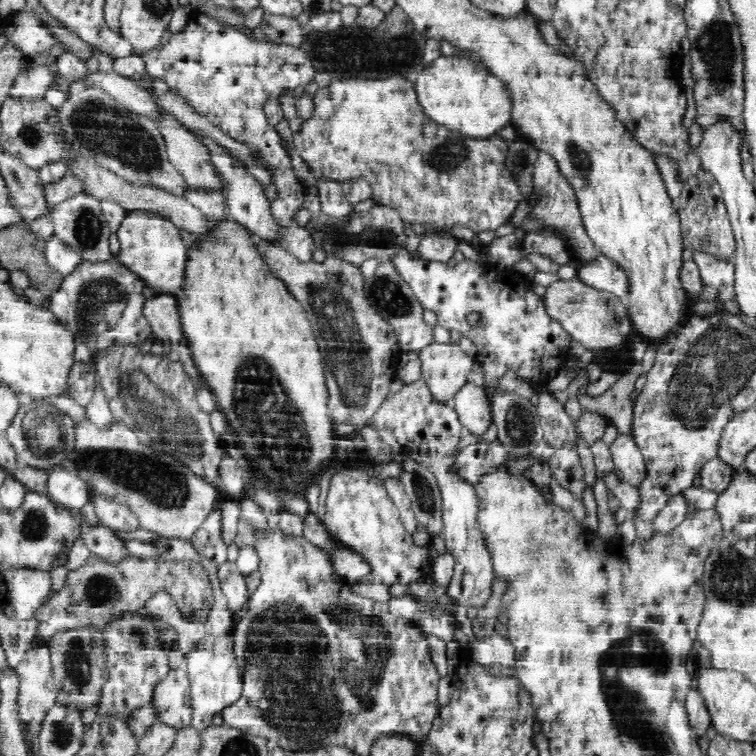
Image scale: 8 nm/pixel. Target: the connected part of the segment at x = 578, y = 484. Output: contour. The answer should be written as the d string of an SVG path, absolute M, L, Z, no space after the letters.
M564 446L548 460L548 465L551 478L554 478L562 488L572 492L576 499L584 498L587 482L577 450L572 446Z

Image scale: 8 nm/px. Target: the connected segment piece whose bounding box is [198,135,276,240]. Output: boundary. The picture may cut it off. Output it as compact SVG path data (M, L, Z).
M201 135L198 139L202 140L210 149L213 160L216 160L216 166L223 169L224 181L228 181L227 191L223 194L226 195L229 208L231 208L230 221L246 228L250 234L276 240L276 227L272 224L272 217L268 215L268 198L264 195L261 184L242 167L237 158L229 154L227 149L218 146L204 135Z

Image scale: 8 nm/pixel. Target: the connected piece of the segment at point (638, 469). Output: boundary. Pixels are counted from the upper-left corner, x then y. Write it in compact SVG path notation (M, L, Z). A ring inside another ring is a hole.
M618 433L616 440L609 446L609 452L613 469L622 473L622 480L636 487L638 482L644 478L645 461L639 447L635 444L633 435Z

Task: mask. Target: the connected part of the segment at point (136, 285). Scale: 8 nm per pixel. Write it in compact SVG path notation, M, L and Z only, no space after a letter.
M117 258L103 263L82 261L68 276L61 287L50 297L47 308L64 329L74 337L74 346L84 344L94 360L110 349L144 346L153 333L150 320L145 316L148 299L144 296L147 284L126 268Z

